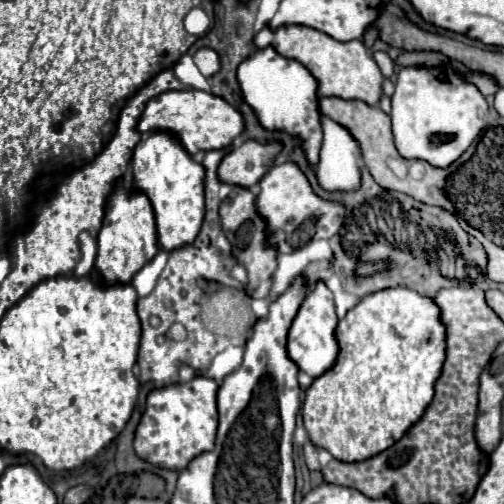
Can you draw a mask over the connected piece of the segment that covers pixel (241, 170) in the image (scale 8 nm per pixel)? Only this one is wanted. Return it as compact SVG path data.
M248 139L222 159L218 167L218 179L228 185L250 189L270 169L272 159L278 155L278 151L280 151L280 145L276 143L262 145Z

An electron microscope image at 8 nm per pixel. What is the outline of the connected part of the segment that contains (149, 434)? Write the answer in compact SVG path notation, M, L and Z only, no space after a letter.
M196 375L188 383L174 383L162 389L152 389L146 397L146 411L142 413L134 433L136 455L156 467L182 471L194 457L214 449L218 427L216 391L218 383L202 375Z

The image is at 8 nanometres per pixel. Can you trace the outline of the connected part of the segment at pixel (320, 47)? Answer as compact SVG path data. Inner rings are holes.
M288 25L288 27L280 27L276 31L270 31L268 27L264 27L256 39L254 45L256 47L266 47L266 45L274 45L274 49L290 59L300 61L318 81L318 97L340 97L340 99L360 99L368 105L378 105L380 95L382 95L382 73L376 65L376 61L372 59L372 55L368 55L366 47L362 45L360 39L354 41L336 41L330 35L316 31L316 29L308 29L302 25Z

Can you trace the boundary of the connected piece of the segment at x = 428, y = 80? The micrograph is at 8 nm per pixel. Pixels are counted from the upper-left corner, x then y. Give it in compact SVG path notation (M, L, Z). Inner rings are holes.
M446 65L404 67L392 95L392 133L404 159L424 159L436 167L456 161L488 121L488 101L480 89Z

